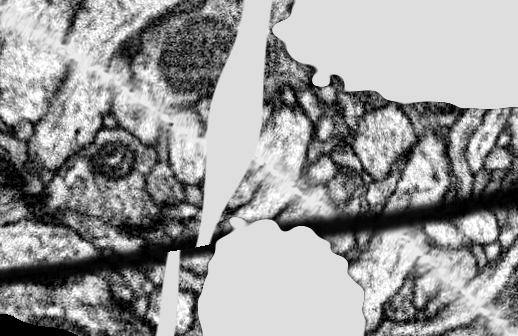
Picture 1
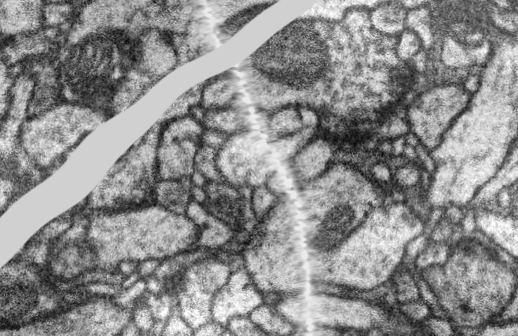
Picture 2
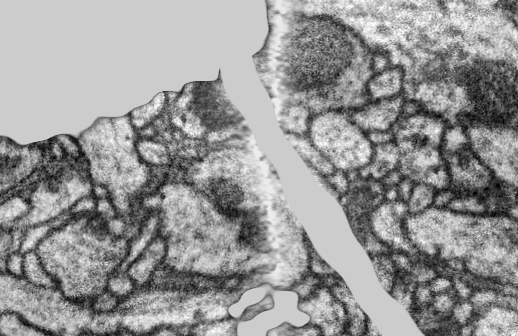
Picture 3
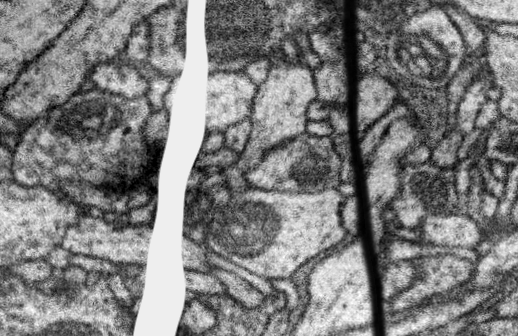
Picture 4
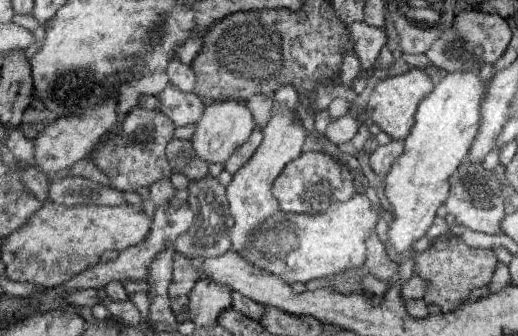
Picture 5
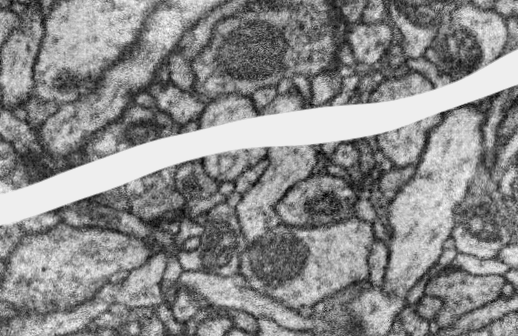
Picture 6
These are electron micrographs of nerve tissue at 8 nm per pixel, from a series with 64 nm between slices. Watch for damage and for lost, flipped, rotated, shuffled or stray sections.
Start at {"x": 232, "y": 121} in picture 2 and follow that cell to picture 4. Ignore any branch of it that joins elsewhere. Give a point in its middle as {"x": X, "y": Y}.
{"x": 117, "y": 78}

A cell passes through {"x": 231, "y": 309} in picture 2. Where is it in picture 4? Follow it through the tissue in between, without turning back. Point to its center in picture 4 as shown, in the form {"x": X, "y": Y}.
{"x": 198, "y": 320}

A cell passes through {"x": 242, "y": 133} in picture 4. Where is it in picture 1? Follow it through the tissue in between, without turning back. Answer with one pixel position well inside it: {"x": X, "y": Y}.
{"x": 241, "y": 194}

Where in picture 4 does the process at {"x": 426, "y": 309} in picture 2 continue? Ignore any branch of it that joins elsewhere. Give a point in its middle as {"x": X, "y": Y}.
{"x": 400, "y": 274}

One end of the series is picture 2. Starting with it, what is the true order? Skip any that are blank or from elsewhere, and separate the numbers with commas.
2, 3, 5, 6, 1, 4

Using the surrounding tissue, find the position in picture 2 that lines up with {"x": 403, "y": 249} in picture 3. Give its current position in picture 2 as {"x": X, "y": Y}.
{"x": 183, "y": 253}

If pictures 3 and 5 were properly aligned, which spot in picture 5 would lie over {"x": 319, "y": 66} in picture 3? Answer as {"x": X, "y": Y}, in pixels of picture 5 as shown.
{"x": 246, "y": 63}

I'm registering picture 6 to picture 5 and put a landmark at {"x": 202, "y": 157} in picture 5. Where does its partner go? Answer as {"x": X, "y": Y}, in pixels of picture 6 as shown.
{"x": 211, "y": 182}

